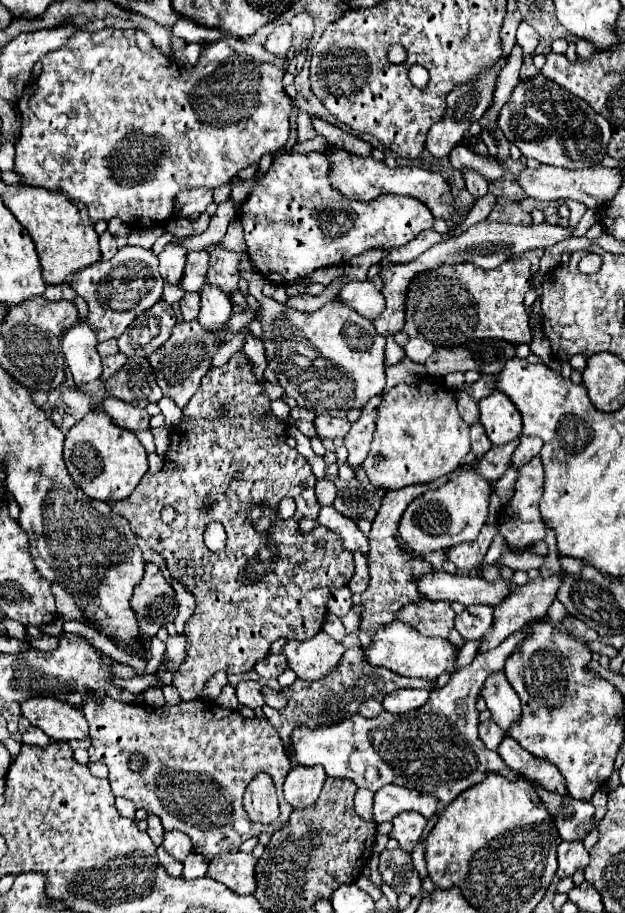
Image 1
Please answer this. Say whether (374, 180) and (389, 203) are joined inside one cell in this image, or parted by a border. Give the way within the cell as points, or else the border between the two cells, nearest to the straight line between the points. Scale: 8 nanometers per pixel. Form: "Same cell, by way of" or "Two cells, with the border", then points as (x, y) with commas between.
Two cells, with the border (354, 200), (369, 202), (375, 200), (378, 196), (384, 194), (397, 194), (404, 196), (412, 196), (412, 198), (416, 198)

